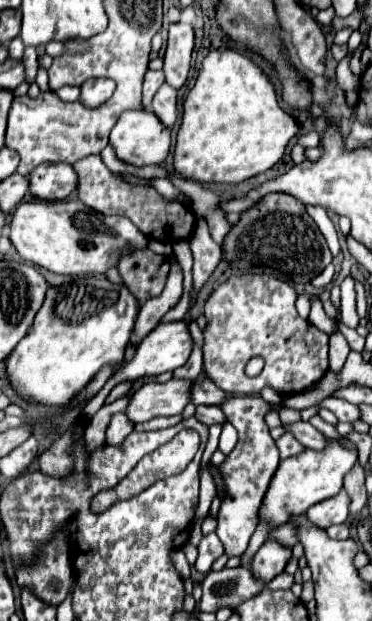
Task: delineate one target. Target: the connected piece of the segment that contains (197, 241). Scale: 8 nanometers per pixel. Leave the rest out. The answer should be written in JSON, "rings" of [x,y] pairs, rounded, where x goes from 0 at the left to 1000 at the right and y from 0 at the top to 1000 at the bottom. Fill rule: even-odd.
{"rings":[[[530,353],[524,359],[524,369],[513,375],[513,404],[524,417],[519,459],[535,469],[573,440],[573,433],[583,430],[583,424],[594,420],[594,395],[567,385],[551,353]]]}

